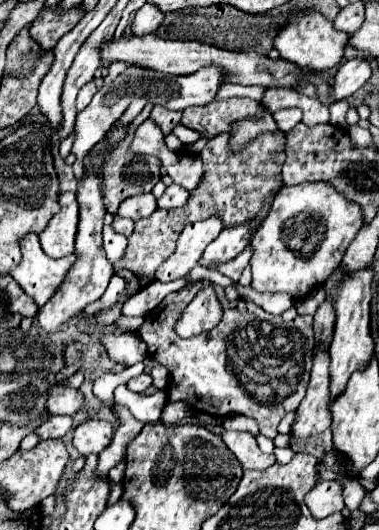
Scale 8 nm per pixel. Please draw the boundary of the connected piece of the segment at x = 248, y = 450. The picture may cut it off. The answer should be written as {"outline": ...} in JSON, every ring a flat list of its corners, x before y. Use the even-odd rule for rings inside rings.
{"outline":[[225,431,221,439,227,443,227,447,233,451,233,455,239,459,243,469,267,469,277,459,275,455,261,453,255,437,245,431]]}

